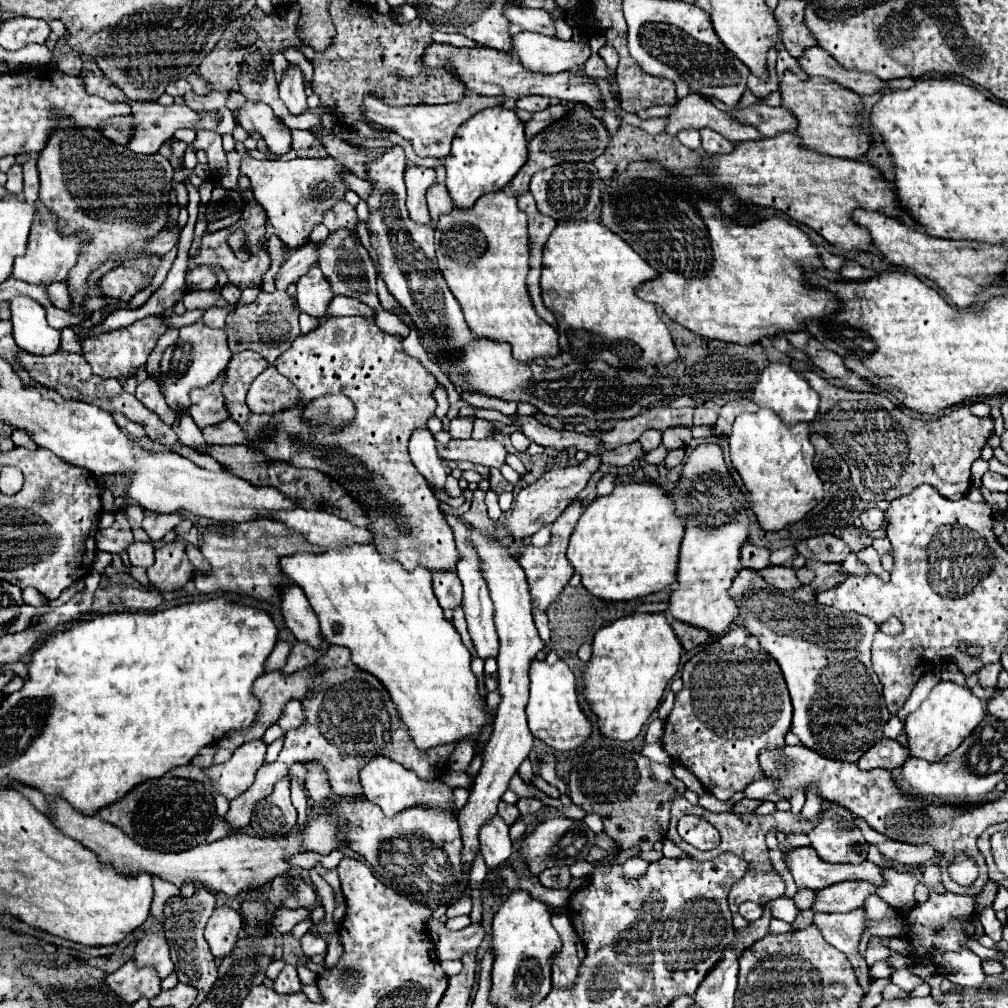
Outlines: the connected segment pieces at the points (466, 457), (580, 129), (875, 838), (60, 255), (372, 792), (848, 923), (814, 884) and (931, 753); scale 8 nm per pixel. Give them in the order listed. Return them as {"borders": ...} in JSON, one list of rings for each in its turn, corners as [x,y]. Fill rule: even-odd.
{"borders":[[[[486,437],[482,441],[450,439],[448,445],[440,445],[440,443],[436,445],[438,445],[440,459],[444,461],[470,461],[470,463],[478,463],[486,467],[502,467],[506,459],[504,445],[496,441],[494,437]]],[[[576,107],[576,115],[572,119],[560,119],[560,123],[554,123],[552,127],[546,127],[540,135],[532,137],[528,143],[528,161],[524,167],[516,173],[516,177],[510,181],[510,189],[514,197],[528,191],[530,179],[536,171],[544,171],[552,165],[560,165],[566,161],[594,161],[598,155],[606,151],[606,145],[610,141],[610,135],[600,119],[594,117],[588,107]]],[[[852,815],[856,827],[864,833],[866,841],[870,845],[876,845],[880,849],[880,853],[894,861],[894,863],[900,863],[902,867],[920,867],[924,863],[930,863],[938,857],[938,853],[934,851],[934,847],[930,845],[908,845],[908,843],[900,843],[900,841],[894,841],[878,831],[874,831],[864,819]]],[[[42,203],[36,205],[36,219],[34,221],[36,223],[32,223],[28,249],[22,257],[16,257],[12,277],[28,281],[28,283],[36,283],[36,285],[50,285],[54,281],[66,281],[68,271],[78,261],[78,253],[80,253],[82,243],[90,241],[90,237],[84,231],[74,233],[74,235],[62,235],[58,231],[58,217]]],[[[376,757],[368,765],[364,765],[360,771],[360,785],[364,789],[364,797],[368,801],[376,803],[388,817],[392,817],[398,811],[404,811],[408,807],[414,807],[414,805],[436,805],[436,807],[450,811],[450,803],[452,803],[452,789],[448,785],[444,785],[438,779],[422,781],[416,777],[416,773],[400,767],[396,761],[392,761],[388,757]]],[[[858,907],[850,913],[816,913],[814,915],[814,925],[820,927],[822,937],[850,959],[860,987],[868,989],[870,987],[868,965],[864,957],[858,953],[864,921],[866,921],[864,907]]],[[[812,847],[794,849],[790,853],[790,873],[798,885],[798,889],[824,889],[832,883],[842,881],[868,881],[876,887],[882,887],[884,875],[882,869],[870,861],[862,861],[858,865],[834,865],[822,861]]],[[[940,681],[928,695],[928,699],[922,701],[922,705],[910,713],[904,721],[904,733],[906,733],[906,749],[910,751],[910,757],[926,759],[930,763],[942,761],[946,755],[950,755],[984,719],[986,705],[980,701],[968,687],[960,687],[950,681]]]]}

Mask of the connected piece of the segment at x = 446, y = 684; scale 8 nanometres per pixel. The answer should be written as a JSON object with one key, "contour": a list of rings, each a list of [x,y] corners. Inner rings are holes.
{"contour":[[[356,545],[356,547],[346,547],[346,549],[328,549],[326,553],[322,555],[310,555],[310,553],[296,553],[292,557],[284,557],[280,561],[280,567],[284,571],[284,575],[288,575],[298,587],[302,587],[302,591],[306,593],[312,609],[316,611],[318,619],[320,619],[320,629],[322,629],[322,635],[332,643],[332,645],[342,645],[346,649],[350,649],[352,653],[352,663],[356,663],[360,669],[372,673],[384,687],[386,691],[390,693],[390,699],[392,703],[396,705],[396,711],[398,711],[398,719],[402,721],[402,725],[408,729],[410,737],[414,739],[416,747],[418,749],[432,749],[436,745],[442,745],[442,743],[460,743],[462,739],[472,739],[474,745],[478,745],[478,737],[482,733],[482,729],[488,725],[488,723],[494,723],[492,721],[492,715],[488,711],[488,705],[486,701],[482,699],[480,691],[478,691],[478,677],[472,673],[470,669],[470,651],[464,647],[458,631],[454,629],[454,625],[444,617],[442,613],[442,607],[438,605],[438,599],[432,591],[432,573],[424,567],[418,567],[416,571],[408,573],[404,571],[396,561],[386,561],[378,551],[376,547],[362,547],[362,545]]]}

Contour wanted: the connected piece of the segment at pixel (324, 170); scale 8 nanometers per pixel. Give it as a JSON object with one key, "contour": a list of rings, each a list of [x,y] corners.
{"contour":[[[244,147],[242,153],[242,173],[250,177],[252,191],[256,201],[266,209],[268,221],[274,227],[274,233],[288,249],[298,249],[308,243],[308,237],[314,225],[322,223],[326,211],[330,211],[338,201],[344,199],[348,185],[342,181],[342,173],[348,169],[332,159],[292,159],[292,161],[256,161],[252,159]]]}

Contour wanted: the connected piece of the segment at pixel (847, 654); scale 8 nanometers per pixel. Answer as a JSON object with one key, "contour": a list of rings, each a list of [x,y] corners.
{"contour":[[[748,569],[738,571],[738,577],[732,583],[732,599],[738,605],[740,617],[744,619],[744,627],[748,629],[748,633],[758,637],[760,645],[782,667],[794,705],[794,719],[790,731],[798,735],[802,745],[820,753],[822,757],[858,763],[858,759],[884,737],[882,729],[890,719],[878,675],[874,673],[870,663],[872,639],[878,631],[878,625],[864,615],[844,613],[840,609],[818,605],[812,585],[804,585],[794,591],[780,591],[764,583],[764,579],[760,579],[756,571]]]}

